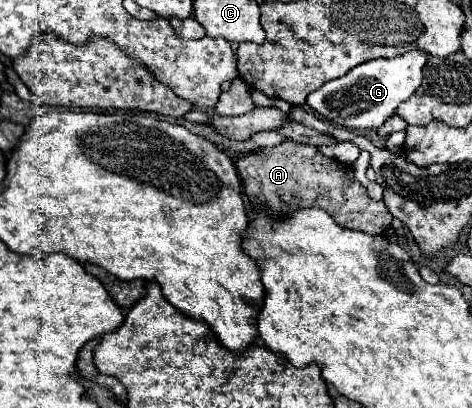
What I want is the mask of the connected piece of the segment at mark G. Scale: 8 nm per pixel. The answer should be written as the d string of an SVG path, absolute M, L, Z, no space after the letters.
M407 51L405 55L393 59L365 61L353 67L349 73L335 81L327 81L323 87L307 97L307 105L319 113L323 119L347 129L379 129L421 85L421 69L427 61L425 51Z

